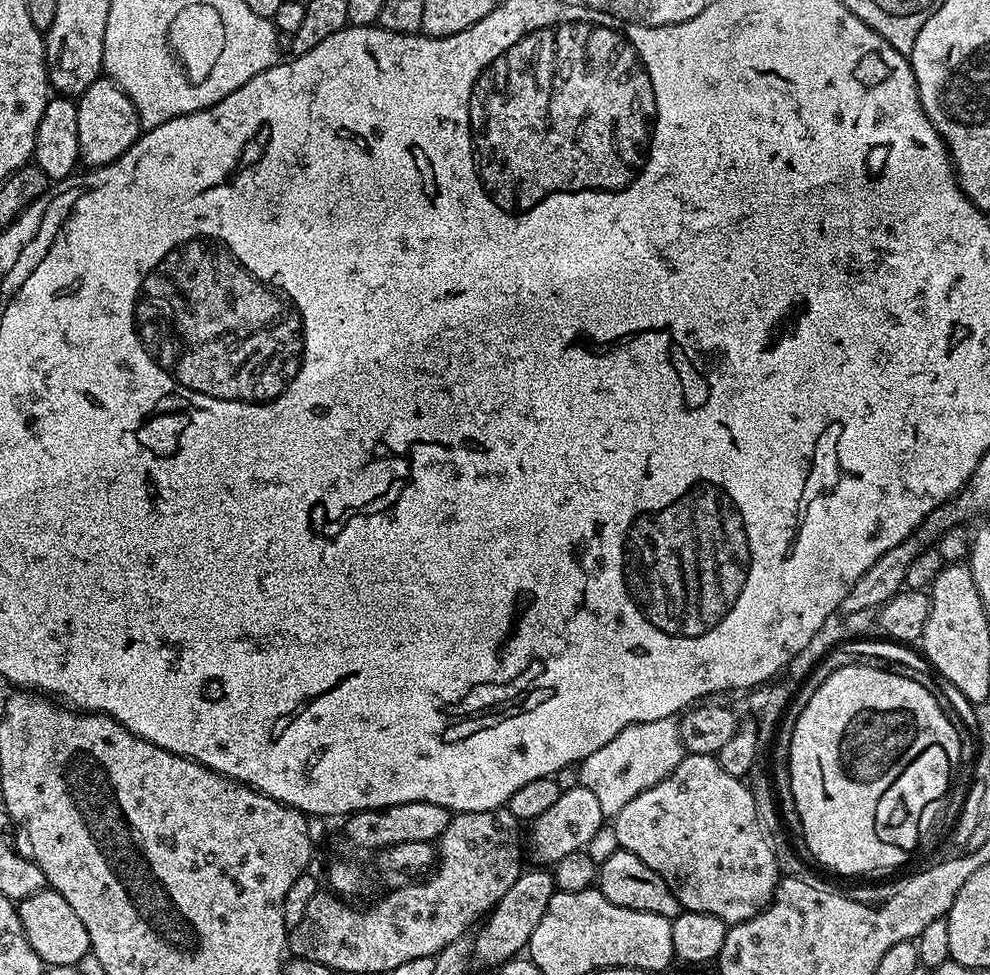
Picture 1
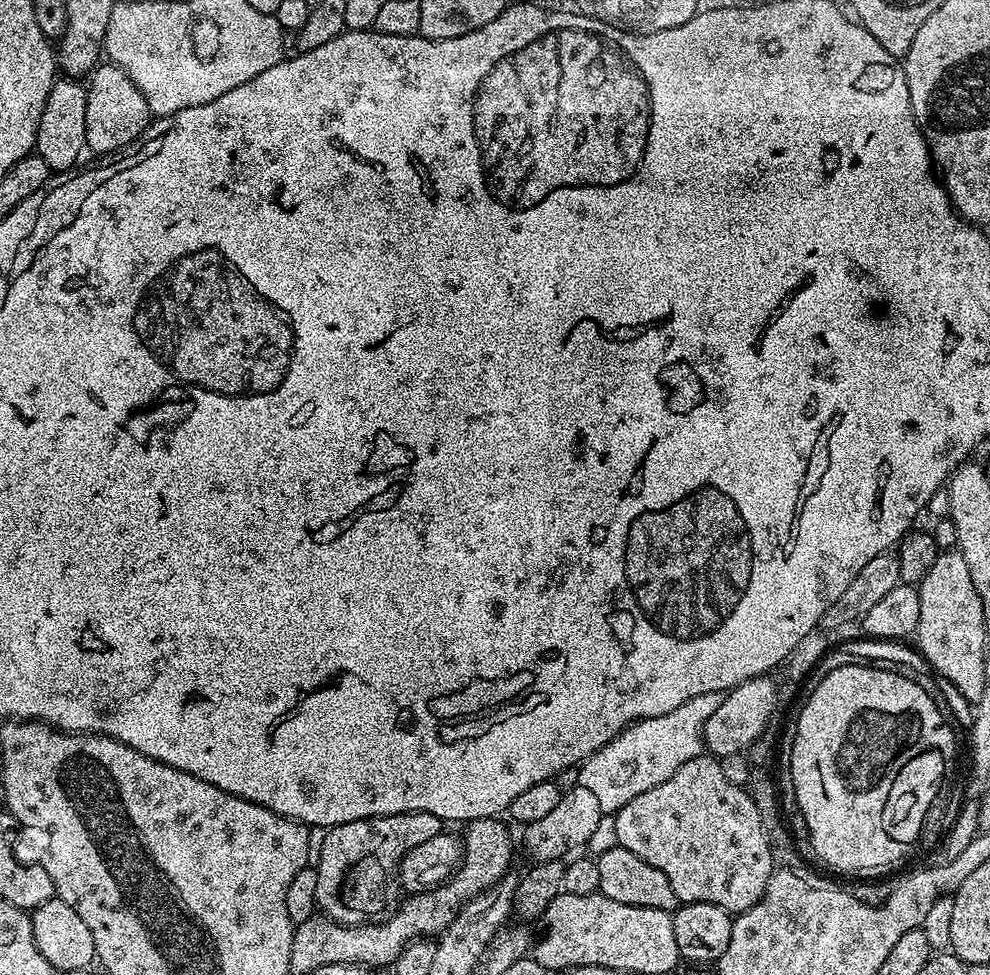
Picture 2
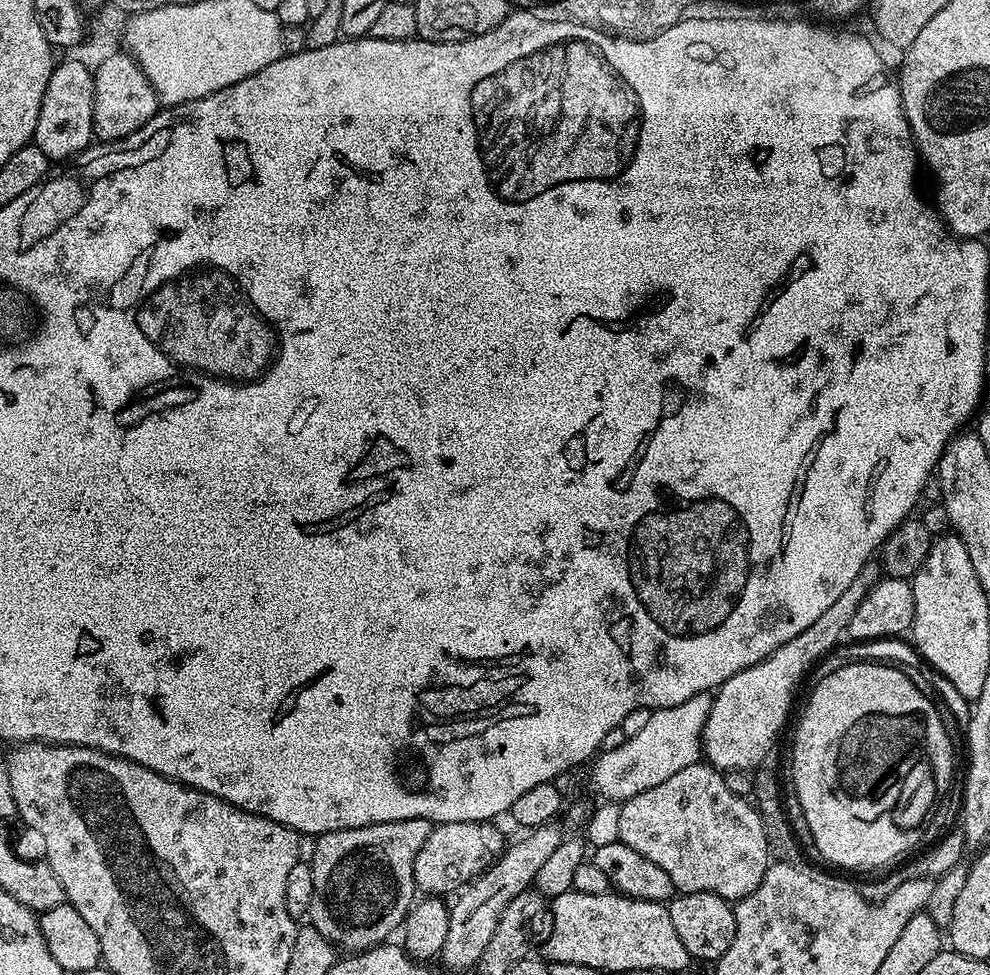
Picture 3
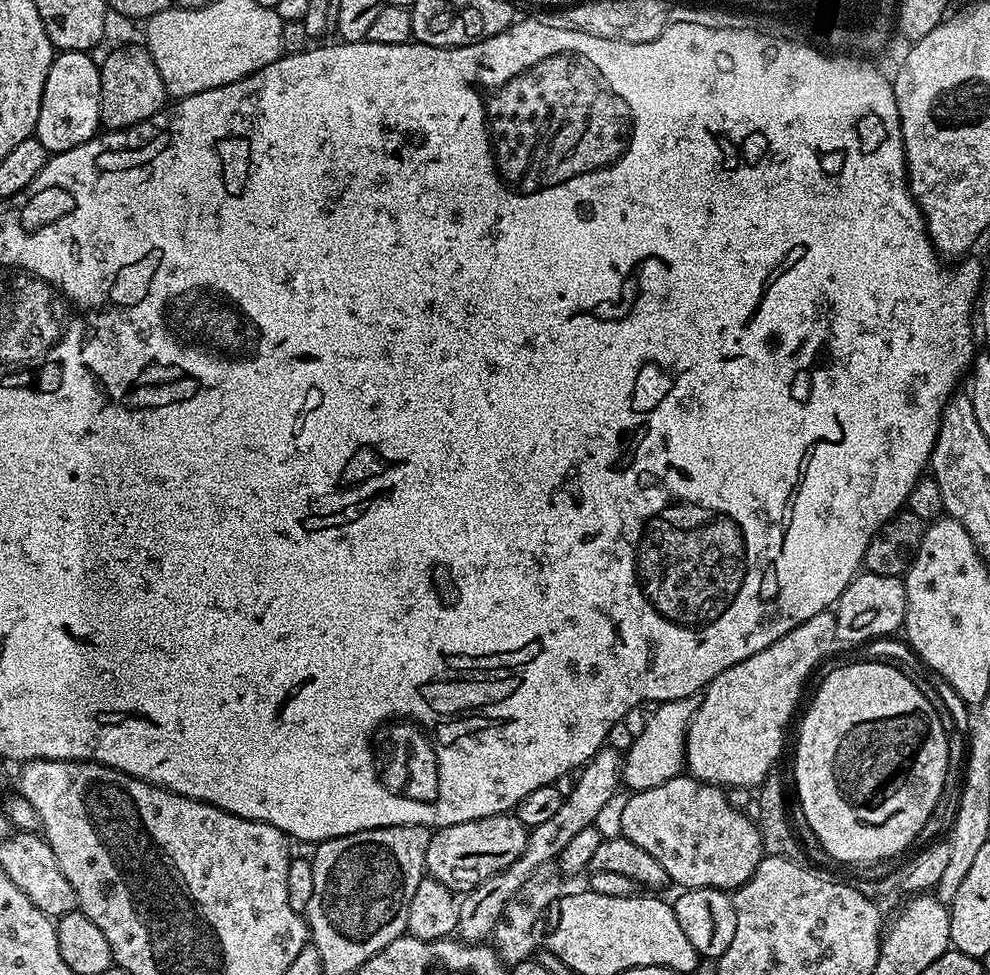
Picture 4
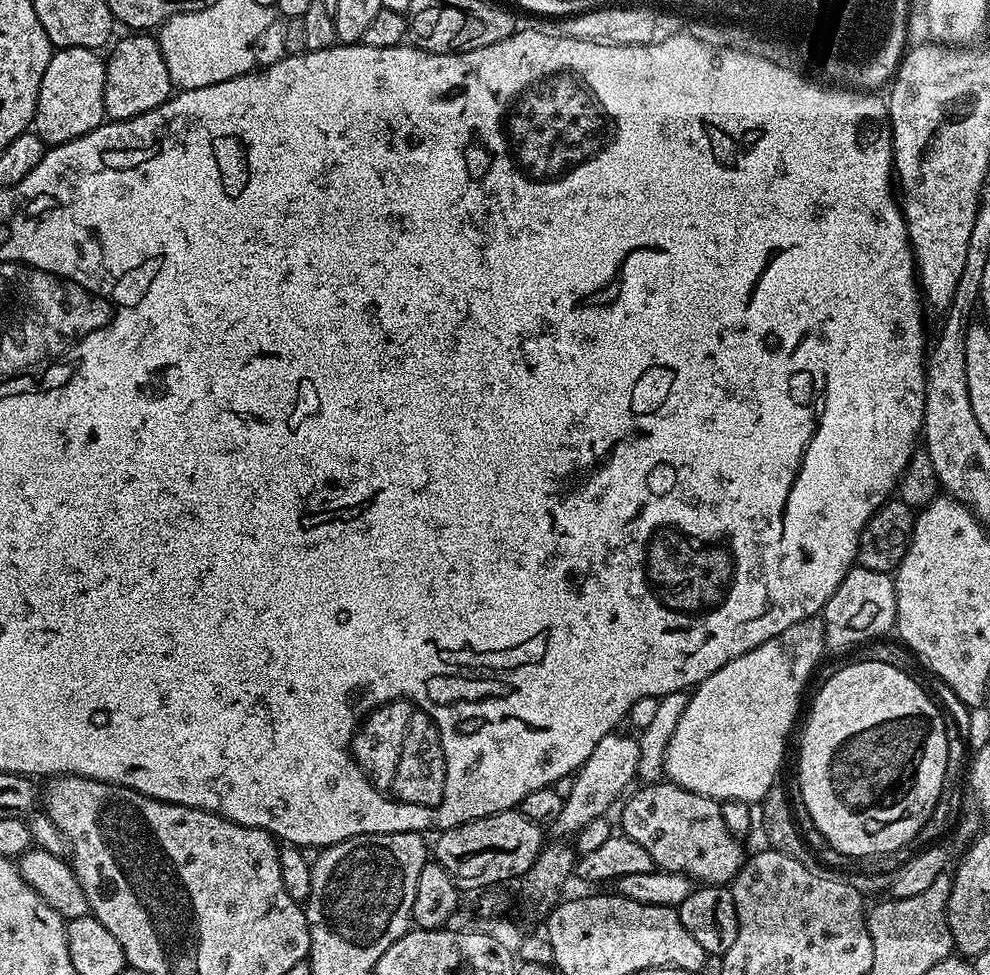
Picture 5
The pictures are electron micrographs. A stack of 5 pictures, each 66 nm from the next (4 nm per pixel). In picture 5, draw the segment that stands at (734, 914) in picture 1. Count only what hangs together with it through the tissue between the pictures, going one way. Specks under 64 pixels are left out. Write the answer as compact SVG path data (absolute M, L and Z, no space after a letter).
M656 782L651 786L640 786L636 793L628 796L626 810L622 810L619 827L623 835L629 836L646 854L650 854L653 865L665 872L681 872L693 882L704 886L728 886L732 879L740 873L744 865L746 851L739 844L739 839L733 838L723 822L721 805L708 796L694 794L682 786L671 782Z

